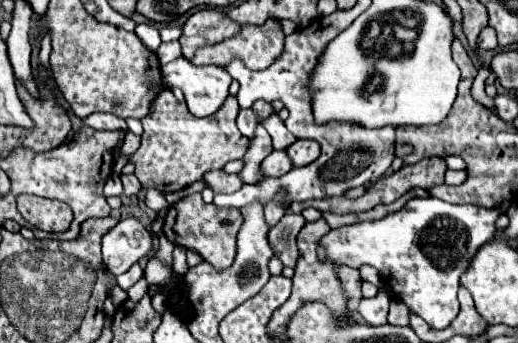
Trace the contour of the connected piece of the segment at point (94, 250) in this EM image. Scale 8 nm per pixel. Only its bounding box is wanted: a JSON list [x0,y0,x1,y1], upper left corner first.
[46,217,116,269]

